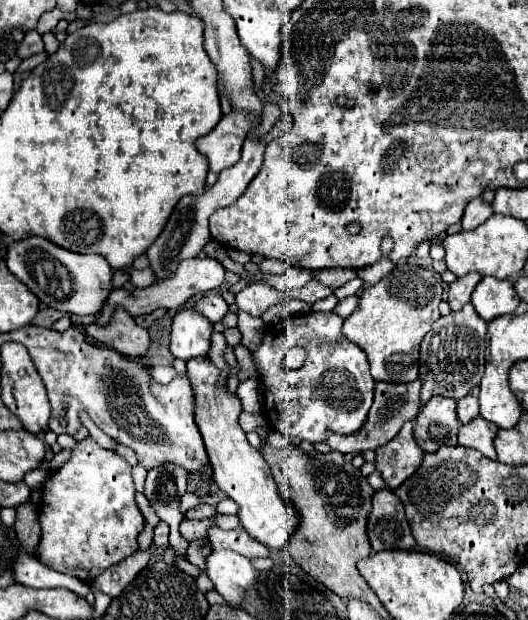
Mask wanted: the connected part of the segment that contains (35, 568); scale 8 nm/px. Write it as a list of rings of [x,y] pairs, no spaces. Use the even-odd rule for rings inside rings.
[[[22,546],[20,556],[16,556],[16,582],[30,588],[66,588],[70,592],[76,592],[78,596],[86,596],[90,592],[88,584],[48,568],[38,558],[30,556]]]

